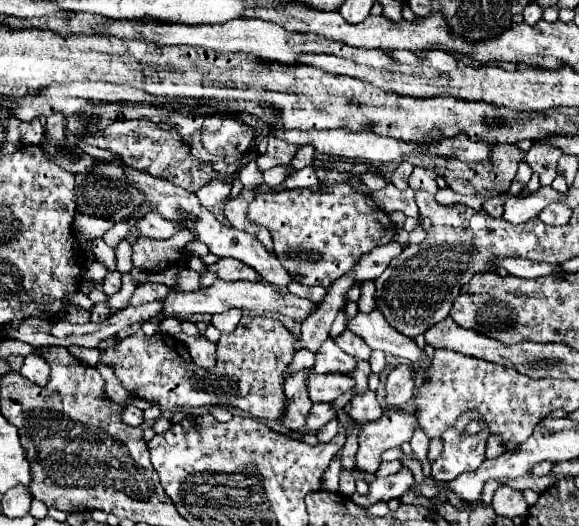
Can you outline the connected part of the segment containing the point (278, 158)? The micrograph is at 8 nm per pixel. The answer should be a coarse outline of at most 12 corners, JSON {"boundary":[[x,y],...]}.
{"boundary":[[268,137],[268,149],[256,159],[260,173],[288,165],[296,145]]}

